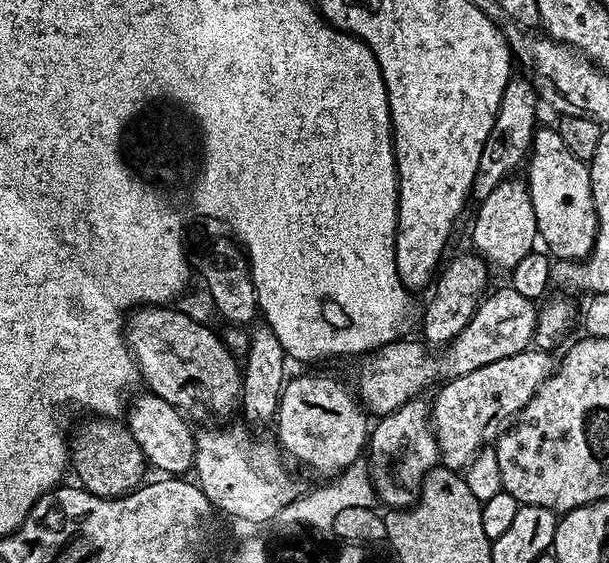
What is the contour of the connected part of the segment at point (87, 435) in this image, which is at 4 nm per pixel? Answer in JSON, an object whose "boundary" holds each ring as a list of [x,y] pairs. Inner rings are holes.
{"boundary":[[[88,417],[85,423],[77,429],[76,435],[70,439],[70,467],[78,478],[79,486],[92,495],[97,495],[103,499],[117,499],[123,495],[129,495],[137,487],[145,482],[146,460],[142,449],[138,449],[138,441],[134,441],[132,434],[128,432],[127,426],[123,422],[112,417]]]}

